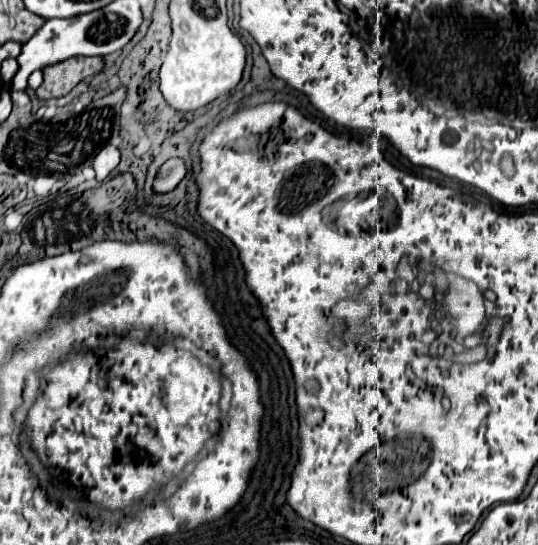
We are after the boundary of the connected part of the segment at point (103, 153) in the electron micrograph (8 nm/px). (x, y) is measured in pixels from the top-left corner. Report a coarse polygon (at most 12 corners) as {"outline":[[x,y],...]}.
{"outline":[[105,145],[93,161],[97,181],[119,165],[119,149]]}

